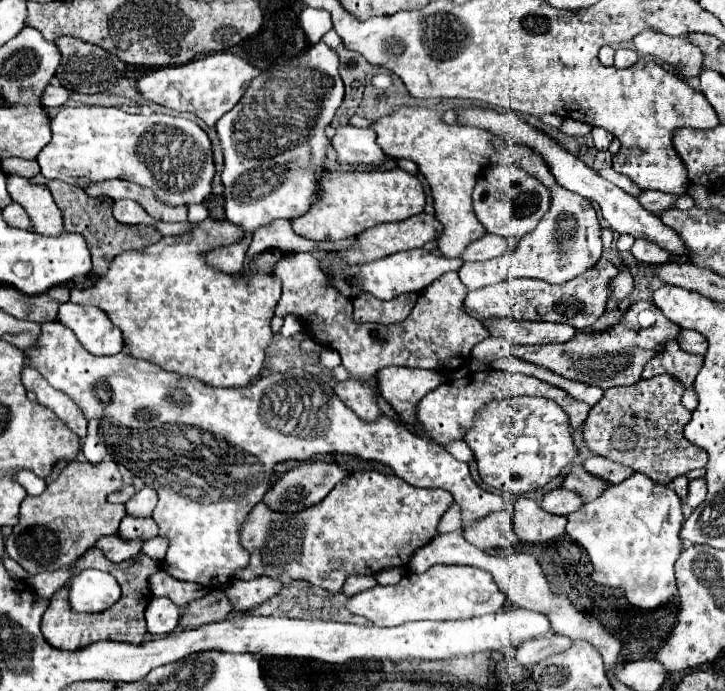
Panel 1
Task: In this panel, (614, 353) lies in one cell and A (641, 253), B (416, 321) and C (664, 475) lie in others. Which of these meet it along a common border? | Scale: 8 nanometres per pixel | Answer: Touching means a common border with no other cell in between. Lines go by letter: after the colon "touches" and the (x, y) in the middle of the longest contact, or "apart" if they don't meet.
A: apart
B: touches (475, 345)
C: touches (623, 385)

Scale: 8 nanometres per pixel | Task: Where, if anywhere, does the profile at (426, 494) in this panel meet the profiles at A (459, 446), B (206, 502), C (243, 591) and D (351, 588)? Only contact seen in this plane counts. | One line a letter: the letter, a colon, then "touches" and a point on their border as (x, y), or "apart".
A: apart
B: touches (240, 541)
C: touches (259, 576)
D: touches (355, 574)

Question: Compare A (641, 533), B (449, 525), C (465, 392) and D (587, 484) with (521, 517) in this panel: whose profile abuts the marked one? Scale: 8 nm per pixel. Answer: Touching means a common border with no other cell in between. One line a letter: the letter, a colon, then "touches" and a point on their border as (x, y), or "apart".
A: touches (566, 527)
B: apart
C: apart
D: apart

